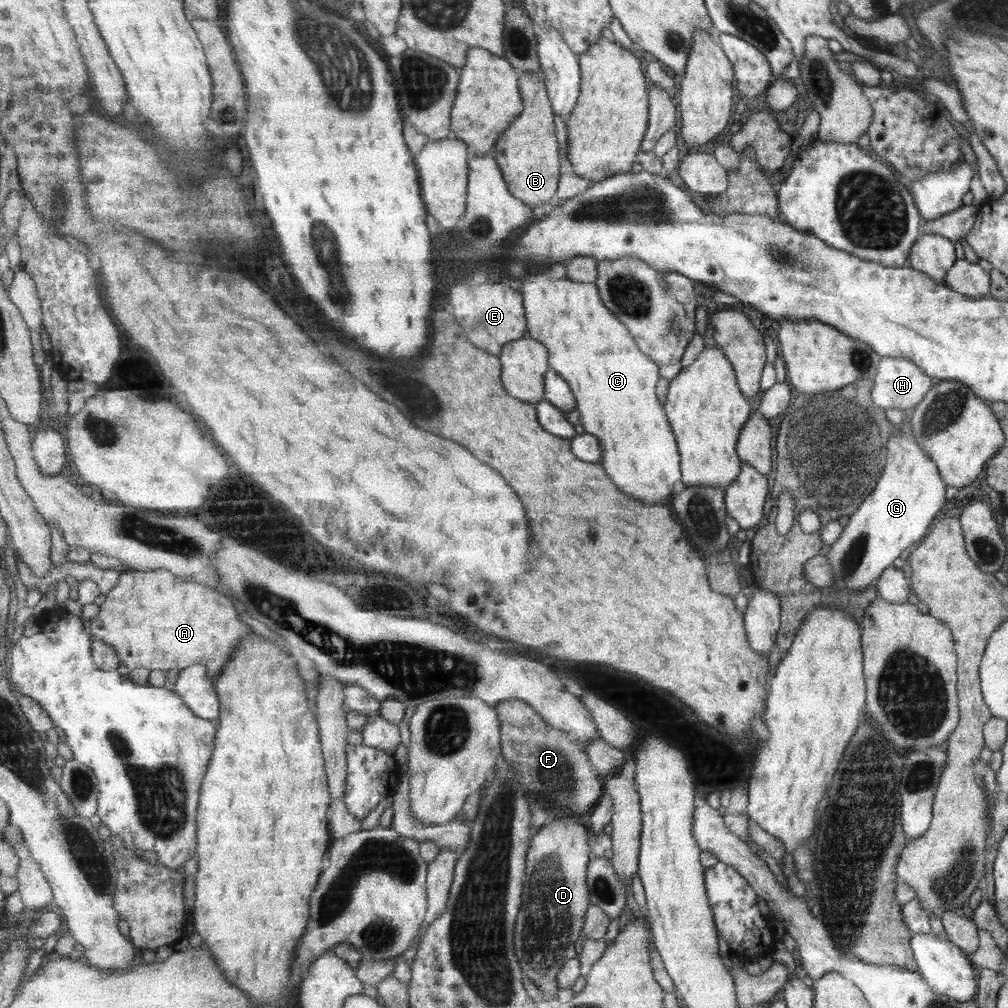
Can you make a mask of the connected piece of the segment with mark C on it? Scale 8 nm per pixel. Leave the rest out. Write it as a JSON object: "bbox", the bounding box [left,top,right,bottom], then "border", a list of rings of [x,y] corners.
{"bbox":[521,267,682,504],"border":[[[549,267],[529,269],[521,287],[521,294],[524,295],[526,317],[528,318],[529,327],[527,335],[544,343],[544,345],[548,347],[550,369],[555,370],[561,375],[565,381],[569,383],[569,387],[572,388],[577,399],[576,408],[580,413],[580,423],[585,433],[592,434],[599,438],[602,450],[604,450],[600,463],[605,466],[605,470],[609,472],[609,476],[613,478],[613,482],[617,482],[617,486],[621,488],[621,491],[627,493],[627,495],[631,495],[633,498],[637,498],[645,503],[657,504],[657,500],[663,502],[665,498],[671,496],[675,484],[677,484],[679,480],[682,480],[682,458],[676,435],[673,434],[671,424],[669,424],[668,414],[664,409],[664,405],[661,404],[660,399],[657,397],[657,386],[661,378],[659,365],[647,354],[644,354],[644,351],[642,351],[636,343],[636,339],[628,329],[628,326],[625,326],[625,323],[621,322],[621,319],[617,318],[617,315],[613,314],[613,311],[609,310],[608,306],[605,306],[596,283],[573,282],[571,278],[566,278],[565,276],[560,279],[553,279],[549,276],[548,270]]]}

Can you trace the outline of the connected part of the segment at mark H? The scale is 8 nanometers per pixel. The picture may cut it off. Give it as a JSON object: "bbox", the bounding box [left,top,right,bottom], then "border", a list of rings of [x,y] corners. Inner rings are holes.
{"bbox":[869,357,934,412],"border":[[[881,357],[872,378],[871,391],[869,391],[870,400],[883,411],[887,408],[898,408],[909,412],[918,402],[921,402],[923,396],[931,389],[933,382],[934,380],[931,377],[925,376],[909,360]]]}

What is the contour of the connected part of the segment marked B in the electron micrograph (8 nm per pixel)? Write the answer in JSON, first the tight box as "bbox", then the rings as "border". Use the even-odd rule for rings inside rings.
{"bbox":[488,74,559,208],"border":[[[539,74],[520,75],[524,111],[497,139],[488,155],[496,158],[504,173],[509,190],[533,208],[551,206],[557,200],[559,188],[559,142],[555,134],[555,113],[548,95],[547,85]]]}

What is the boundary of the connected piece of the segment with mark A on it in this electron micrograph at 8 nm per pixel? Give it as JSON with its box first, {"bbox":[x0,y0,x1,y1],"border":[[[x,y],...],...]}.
{"bbox":[88,569,252,681],"border":[[[130,569],[123,571],[117,586],[115,586],[111,592],[106,594],[106,601],[102,604],[98,614],[88,623],[88,630],[93,639],[96,638],[97,640],[102,640],[103,642],[114,646],[115,651],[117,651],[118,656],[120,657],[120,662],[126,665],[130,670],[135,670],[135,668],[166,671],[178,669],[180,672],[188,666],[203,665],[208,667],[208,677],[213,681],[216,681],[220,674],[223,673],[224,666],[232,660],[232,656],[237,652],[240,642],[243,641],[245,637],[248,637],[249,633],[252,633],[251,628],[239,620],[239,613],[237,613],[235,606],[233,606],[233,602],[231,602],[227,595],[217,591],[217,589],[208,587],[207,585],[179,578],[176,574],[173,574],[167,569],[147,571]]]}

